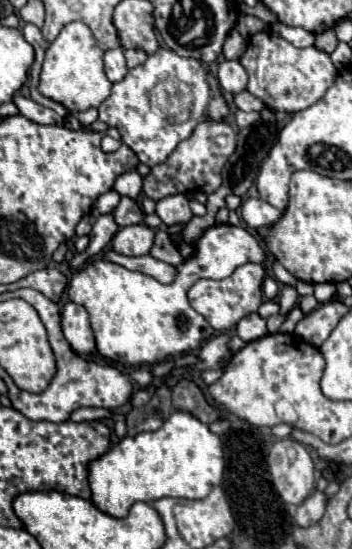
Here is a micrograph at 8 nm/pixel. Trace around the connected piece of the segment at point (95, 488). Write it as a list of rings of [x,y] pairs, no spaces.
[[[175,411],[171,417],[151,433],[139,433],[135,437],[121,439],[109,453],[99,457],[89,465],[89,485],[91,485],[91,501],[103,513],[111,517],[127,517],[129,509],[137,501],[157,501],[161,497],[183,497],[183,499],[203,499],[211,493],[213,487],[222,485],[223,471],[226,463],[223,459],[223,445],[219,435],[211,433],[205,423],[201,423],[195,415]]]

